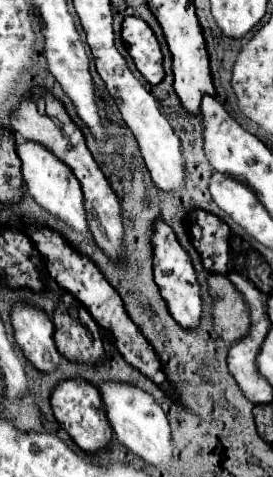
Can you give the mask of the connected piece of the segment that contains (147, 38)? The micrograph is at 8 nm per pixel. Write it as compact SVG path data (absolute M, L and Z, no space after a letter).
M126 17L122 23L122 39L142 77L150 85L158 85L164 79L164 69L160 43L154 31L140 17Z

